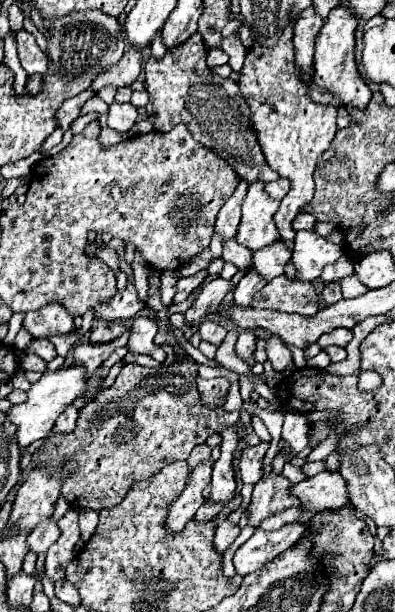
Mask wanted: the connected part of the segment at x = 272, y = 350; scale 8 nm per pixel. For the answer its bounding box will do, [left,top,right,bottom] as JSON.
[254,330,292,372]

